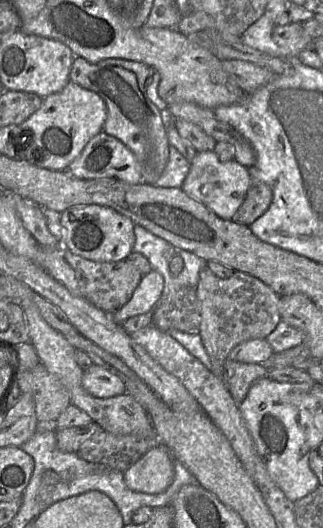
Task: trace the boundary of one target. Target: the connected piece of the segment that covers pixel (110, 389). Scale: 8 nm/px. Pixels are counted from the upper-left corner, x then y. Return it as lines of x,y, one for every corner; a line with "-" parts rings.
94,363
84,370
82,385
89,394
101,399
126,393
125,383
118,375

